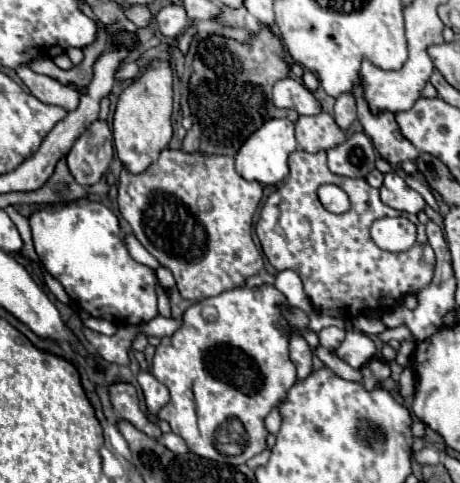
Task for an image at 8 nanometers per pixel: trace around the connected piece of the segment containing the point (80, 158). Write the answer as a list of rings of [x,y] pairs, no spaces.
[[[93,121],[67,153],[67,167],[83,187],[93,185],[105,175],[113,159],[113,133],[107,121]]]

